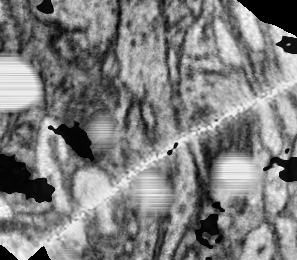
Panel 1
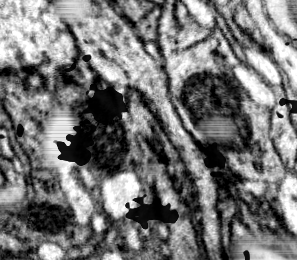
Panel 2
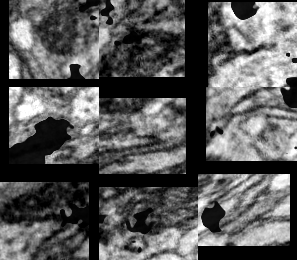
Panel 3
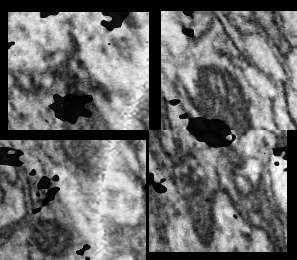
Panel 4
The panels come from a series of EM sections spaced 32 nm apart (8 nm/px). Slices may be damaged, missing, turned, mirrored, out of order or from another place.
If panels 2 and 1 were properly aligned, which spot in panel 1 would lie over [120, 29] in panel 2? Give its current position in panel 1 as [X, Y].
[157, 23]

